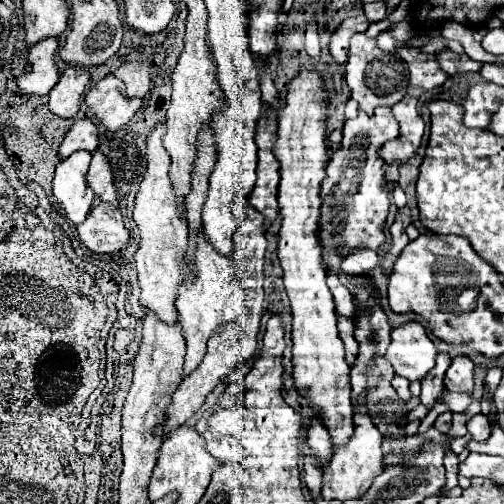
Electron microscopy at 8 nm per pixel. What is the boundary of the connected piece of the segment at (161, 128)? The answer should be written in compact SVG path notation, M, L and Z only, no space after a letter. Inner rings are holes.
M158 122L146 138L146 174L138 184L138 192L134 198L134 214L132 214L140 230L140 250L136 252L134 258L136 258L138 280L142 286L140 304L144 308L152 308L164 322L174 322L176 320L174 300L178 296L178 286L184 280L180 260L188 246L188 222L178 212L178 206L182 206L184 200L176 196L176 188L170 178L170 170L168 170L170 156L162 146L164 132L166 132L166 124ZM152 250L158 250L158 252L152 252Z

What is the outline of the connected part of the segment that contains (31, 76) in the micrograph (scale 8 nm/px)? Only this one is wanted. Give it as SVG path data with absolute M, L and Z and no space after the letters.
M48 38L32 46L28 54L28 64L24 72L18 76L18 88L24 94L48 94L54 84L60 78L58 66L56 66L56 50L58 50L58 38Z

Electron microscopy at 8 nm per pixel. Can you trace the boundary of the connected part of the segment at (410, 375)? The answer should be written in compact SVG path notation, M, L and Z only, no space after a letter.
M404 322L390 334L390 346L384 358L396 374L408 380L420 380L434 366L436 346L420 322Z

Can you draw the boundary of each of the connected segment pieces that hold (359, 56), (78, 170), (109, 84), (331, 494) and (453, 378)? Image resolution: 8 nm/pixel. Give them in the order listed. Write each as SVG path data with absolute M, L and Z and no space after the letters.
M358 34L350 40L348 62L346 62L346 82L350 86L352 98L358 102L358 108L366 114L372 114L378 106L394 106L406 96L408 70L404 62L394 52L384 52L376 46L372 38Z
M74 152L56 166L52 192L74 224L84 222L94 198L94 192L86 182L90 158L90 152Z
M114 74L102 78L84 96L88 110L104 124L106 130L122 128L142 106L140 98L124 96L124 82Z
M360 396L358 400L358 408L354 412L354 436L350 438L348 444L344 446L334 446L334 456L328 462L328 466L324 466L324 484L322 484L322 496L326 500L340 500L346 502L350 498L360 498L366 488L370 486L370 482L382 474L382 434L378 432L378 428L372 424L368 410L364 408L364 396Z
M460 354L460 356L452 358L452 364L444 376L446 390L450 390L450 392L472 392L472 386L474 386L472 374L474 374L474 362L468 356Z

